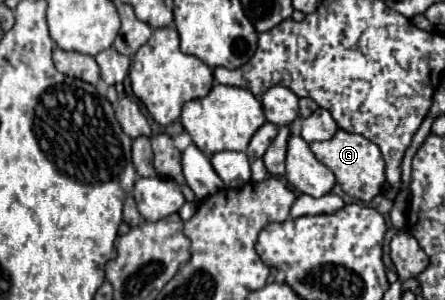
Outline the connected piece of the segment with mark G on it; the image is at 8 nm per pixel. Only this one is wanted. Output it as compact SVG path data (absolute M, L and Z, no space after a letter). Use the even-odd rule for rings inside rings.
M338 131L334 139L322 141L322 143L312 143L310 149L316 155L316 159L320 163L324 163L336 175L336 183L350 197L354 197L362 203L370 203L382 191L382 187L386 183L386 171L384 171L386 163L380 153L380 147L374 145L372 141L368 141L366 137L348 133L348 131Z

